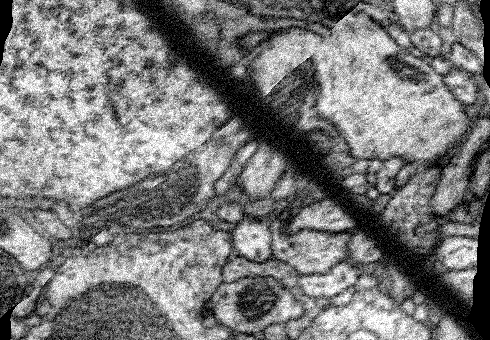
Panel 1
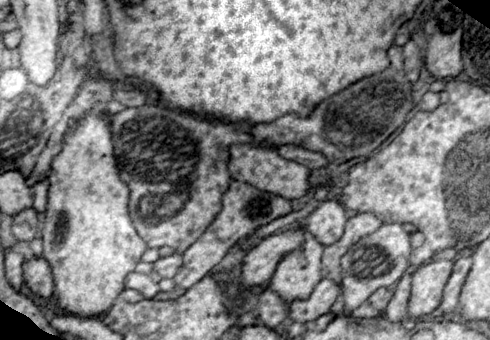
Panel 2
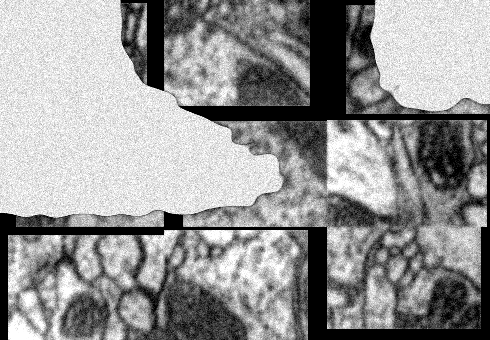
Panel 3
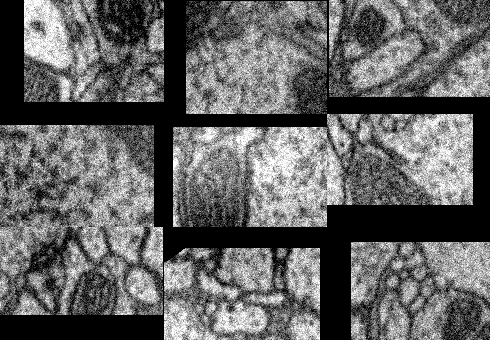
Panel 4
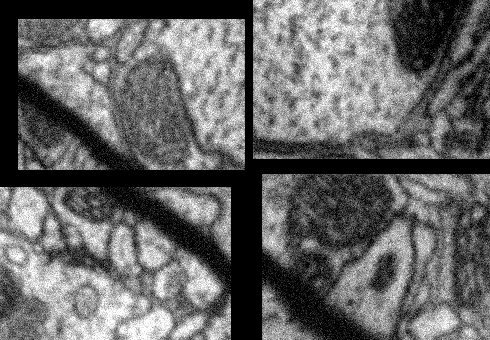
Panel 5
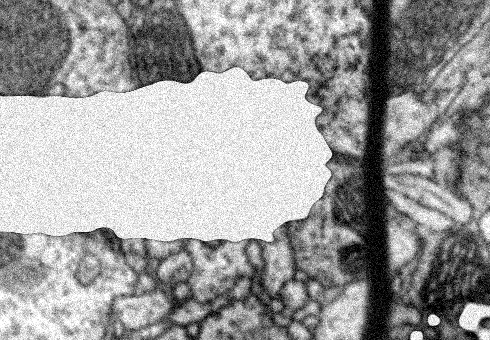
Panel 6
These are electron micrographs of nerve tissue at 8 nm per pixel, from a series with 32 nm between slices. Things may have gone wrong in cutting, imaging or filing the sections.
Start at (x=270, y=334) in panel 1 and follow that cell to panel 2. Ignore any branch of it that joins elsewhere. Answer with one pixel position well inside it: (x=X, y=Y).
(x=380, y=298)

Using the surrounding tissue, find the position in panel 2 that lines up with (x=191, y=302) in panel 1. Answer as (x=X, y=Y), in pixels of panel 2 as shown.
(x=415, y=213)

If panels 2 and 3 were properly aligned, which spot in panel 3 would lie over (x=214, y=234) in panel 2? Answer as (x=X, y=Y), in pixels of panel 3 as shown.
(x=354, y=315)

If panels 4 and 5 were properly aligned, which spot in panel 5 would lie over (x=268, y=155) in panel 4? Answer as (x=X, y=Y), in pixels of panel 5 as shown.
(x=220, y=129)

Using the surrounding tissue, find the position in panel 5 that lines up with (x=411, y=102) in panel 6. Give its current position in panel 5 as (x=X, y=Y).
(x=402, y=75)

